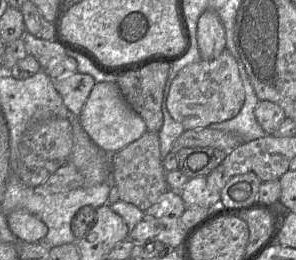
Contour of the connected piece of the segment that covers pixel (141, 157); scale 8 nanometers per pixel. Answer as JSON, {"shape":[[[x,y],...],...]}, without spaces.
{"shape":[[[146,131],[139,139],[112,154],[111,183],[115,185],[119,199],[143,211],[155,204],[169,189],[166,173],[160,154],[158,133]]]}

